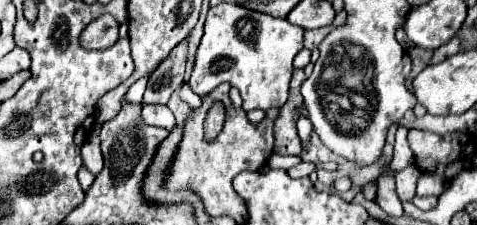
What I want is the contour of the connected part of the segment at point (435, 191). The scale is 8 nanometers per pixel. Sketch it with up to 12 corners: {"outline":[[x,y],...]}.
{"outline":[[420,175],[416,197],[442,195],[444,179],[436,175]]}

